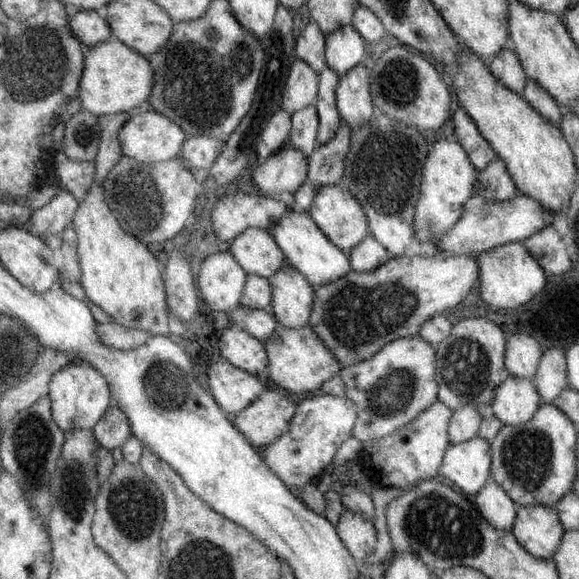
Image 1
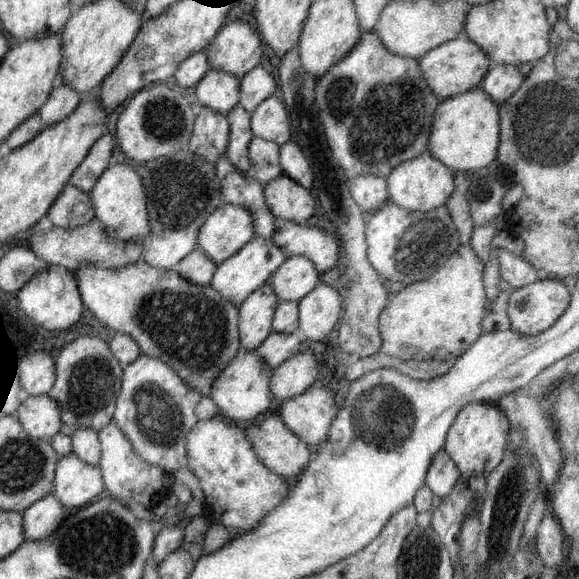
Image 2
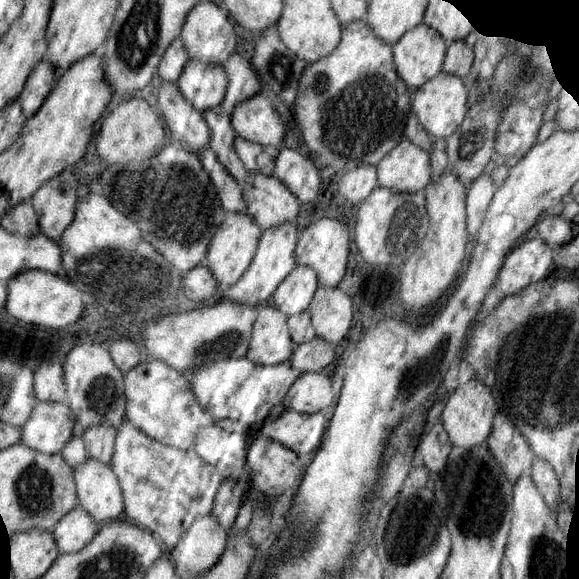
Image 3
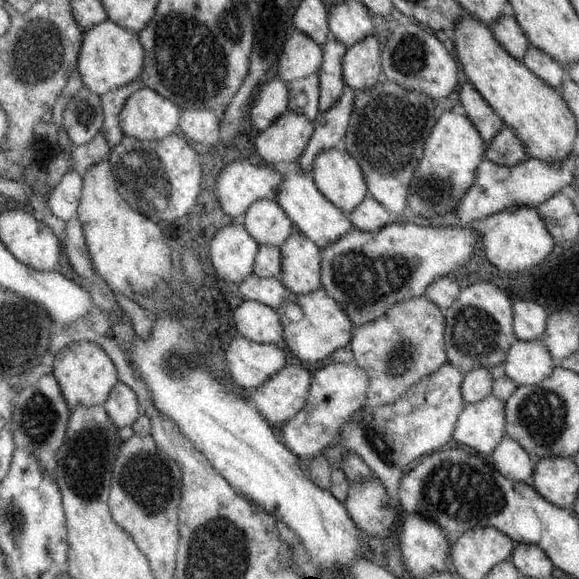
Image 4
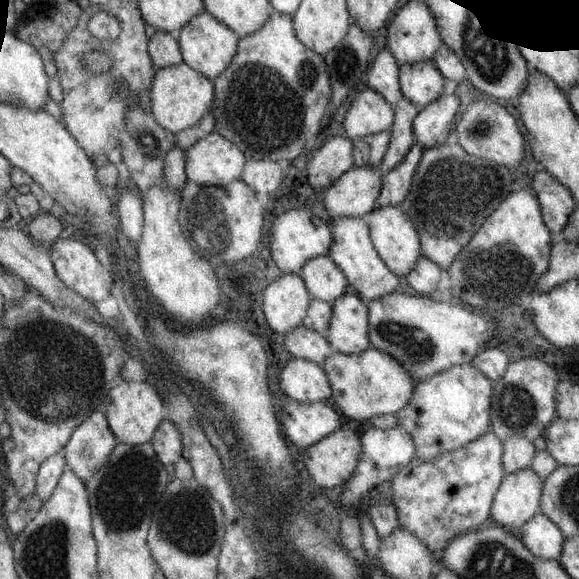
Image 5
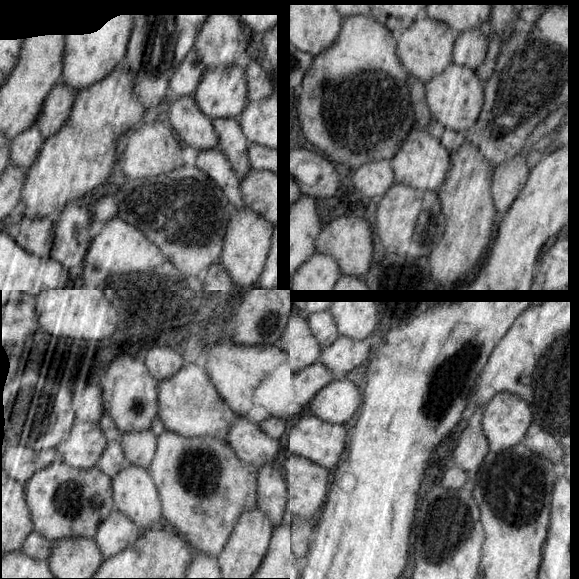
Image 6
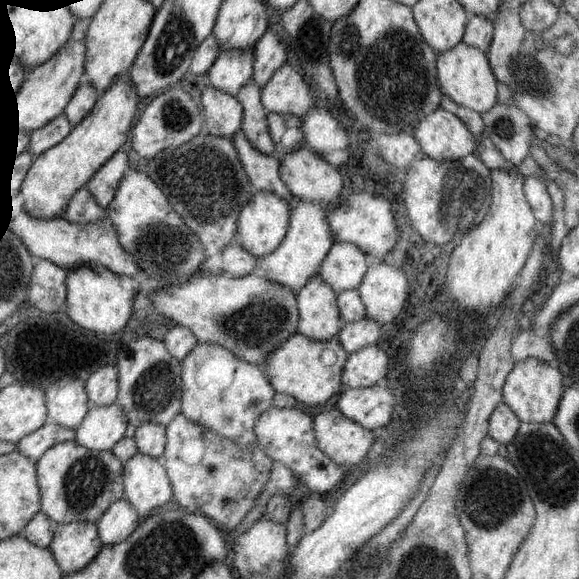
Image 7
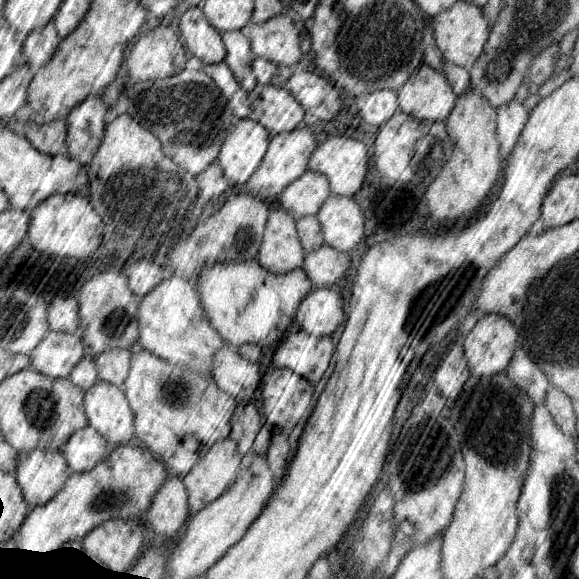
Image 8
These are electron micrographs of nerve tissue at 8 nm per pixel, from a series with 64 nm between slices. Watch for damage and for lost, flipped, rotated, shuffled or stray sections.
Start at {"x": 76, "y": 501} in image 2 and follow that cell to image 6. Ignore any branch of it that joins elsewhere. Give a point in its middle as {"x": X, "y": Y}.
{"x": 136, "y": 498}

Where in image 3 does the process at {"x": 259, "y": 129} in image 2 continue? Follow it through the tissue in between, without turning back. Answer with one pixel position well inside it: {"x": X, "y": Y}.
{"x": 257, "y": 122}

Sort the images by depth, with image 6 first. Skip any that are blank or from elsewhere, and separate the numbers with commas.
6, 8, 3, 5, 7, 4, 1, 2

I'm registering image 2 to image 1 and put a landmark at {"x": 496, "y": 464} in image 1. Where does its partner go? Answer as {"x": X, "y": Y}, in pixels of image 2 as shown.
{"x": 49, "y": 473}

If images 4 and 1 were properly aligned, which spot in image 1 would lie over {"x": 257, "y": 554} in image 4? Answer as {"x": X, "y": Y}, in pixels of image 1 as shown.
{"x": 243, "y": 575}

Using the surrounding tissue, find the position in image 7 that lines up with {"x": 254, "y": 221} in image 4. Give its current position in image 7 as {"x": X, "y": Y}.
{"x": 356, "y": 268}

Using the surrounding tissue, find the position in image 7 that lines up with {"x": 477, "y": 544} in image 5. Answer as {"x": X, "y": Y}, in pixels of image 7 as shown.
{"x": 184, "y": 526}

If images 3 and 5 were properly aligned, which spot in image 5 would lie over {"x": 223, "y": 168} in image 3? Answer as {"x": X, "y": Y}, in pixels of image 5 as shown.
{"x": 402, "y": 155}

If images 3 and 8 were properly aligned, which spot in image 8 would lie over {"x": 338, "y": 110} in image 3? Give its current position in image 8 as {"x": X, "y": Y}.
{"x": 356, "y": 37}

